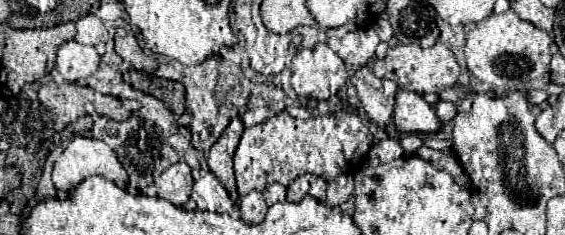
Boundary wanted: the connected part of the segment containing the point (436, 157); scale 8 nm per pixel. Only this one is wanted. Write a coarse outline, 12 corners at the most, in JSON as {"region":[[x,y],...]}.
{"region":[[419,148],[419,156],[435,168],[449,172],[465,188],[467,176],[455,156]]}

